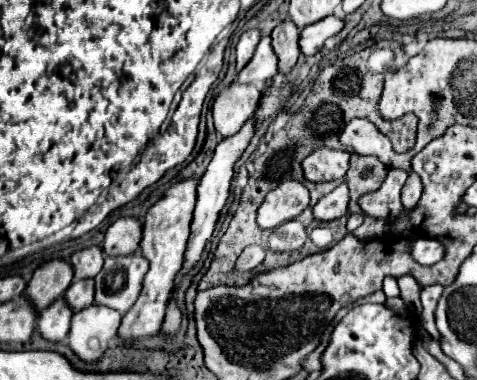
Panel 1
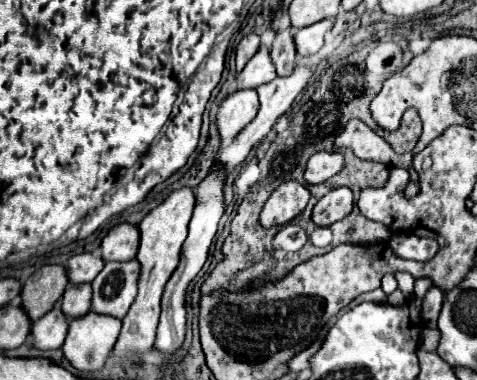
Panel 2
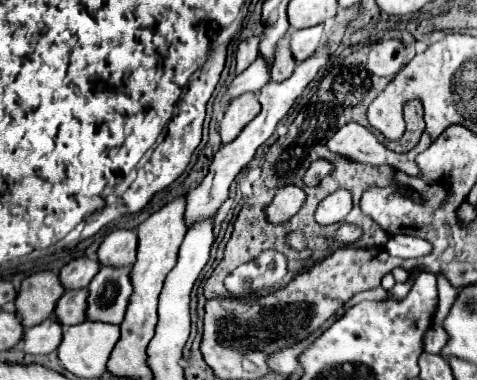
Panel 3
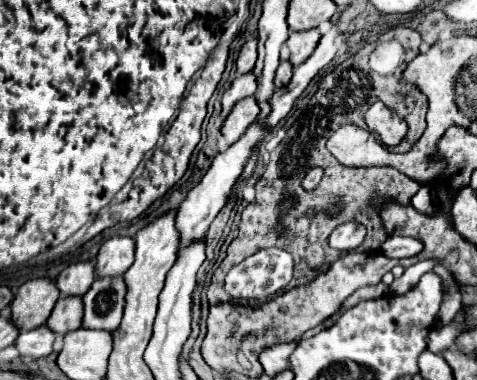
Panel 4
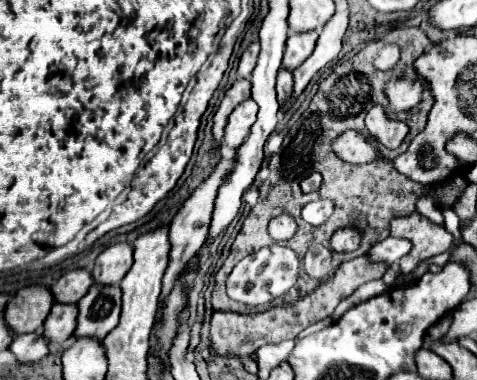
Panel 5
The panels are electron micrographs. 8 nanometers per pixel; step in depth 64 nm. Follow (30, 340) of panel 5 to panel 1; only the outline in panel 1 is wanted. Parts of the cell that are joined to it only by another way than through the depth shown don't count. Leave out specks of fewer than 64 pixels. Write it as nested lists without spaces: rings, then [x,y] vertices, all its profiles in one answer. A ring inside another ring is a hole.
[[[64,296],[58,298],[52,306],[44,308],[38,314],[38,332],[50,342],[58,342],[58,340],[66,338],[68,330],[70,330],[72,314],[74,312],[64,304]]]

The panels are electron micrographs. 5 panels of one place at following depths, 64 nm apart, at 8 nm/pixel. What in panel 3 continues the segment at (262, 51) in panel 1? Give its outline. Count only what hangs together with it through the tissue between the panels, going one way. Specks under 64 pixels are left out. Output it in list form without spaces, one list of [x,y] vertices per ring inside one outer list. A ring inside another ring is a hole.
[[[258,56],[256,62],[252,62],[242,74],[234,78],[234,82],[228,88],[228,94],[230,98],[236,98],[244,92],[256,92],[270,80],[270,64],[264,60],[264,56]]]

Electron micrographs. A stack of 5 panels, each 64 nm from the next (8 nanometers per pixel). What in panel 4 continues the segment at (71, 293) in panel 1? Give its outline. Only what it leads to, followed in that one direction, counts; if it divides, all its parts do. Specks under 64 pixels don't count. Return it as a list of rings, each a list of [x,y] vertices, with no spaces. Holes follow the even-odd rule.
[[[60,296],[50,318],[48,318],[48,328],[54,330],[56,334],[64,336],[70,330],[80,328],[80,316],[84,316],[84,306],[80,304],[82,298],[78,296]]]

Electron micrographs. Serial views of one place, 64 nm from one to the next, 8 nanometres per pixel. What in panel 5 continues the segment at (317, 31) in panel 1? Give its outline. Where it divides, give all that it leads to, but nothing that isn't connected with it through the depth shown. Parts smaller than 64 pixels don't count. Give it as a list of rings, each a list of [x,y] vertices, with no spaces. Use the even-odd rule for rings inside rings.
[[[304,32],[304,34],[290,34],[286,40],[286,52],[282,66],[288,70],[298,68],[310,54],[318,40],[318,32]]]

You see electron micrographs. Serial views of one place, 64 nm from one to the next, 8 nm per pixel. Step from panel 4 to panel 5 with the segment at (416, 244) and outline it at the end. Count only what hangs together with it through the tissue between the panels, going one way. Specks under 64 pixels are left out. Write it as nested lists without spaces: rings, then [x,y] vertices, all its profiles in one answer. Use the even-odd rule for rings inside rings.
[[[384,238],[378,244],[374,244],[368,252],[368,258],[372,262],[398,262],[402,256],[406,256],[412,250],[412,242],[406,238]]]

